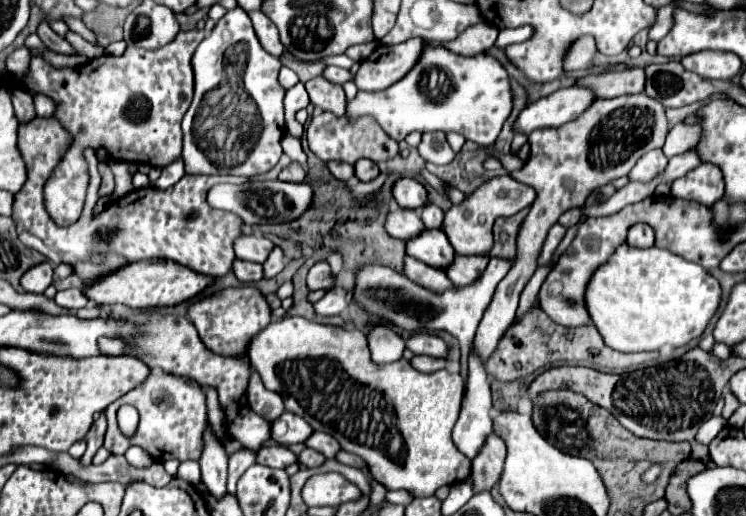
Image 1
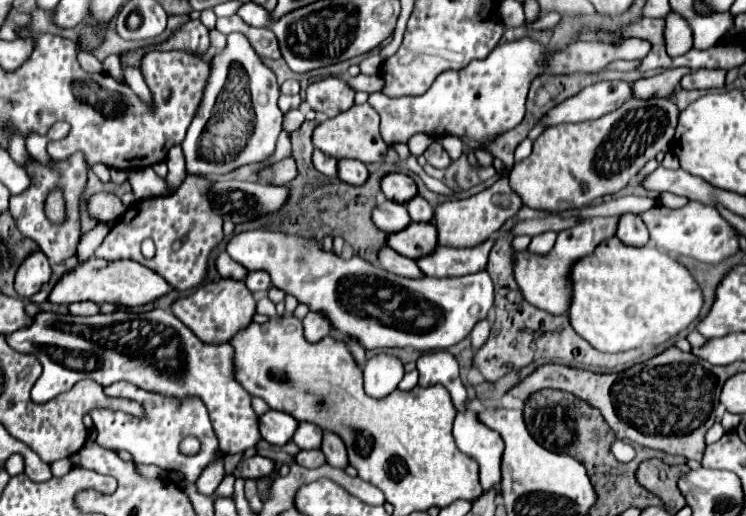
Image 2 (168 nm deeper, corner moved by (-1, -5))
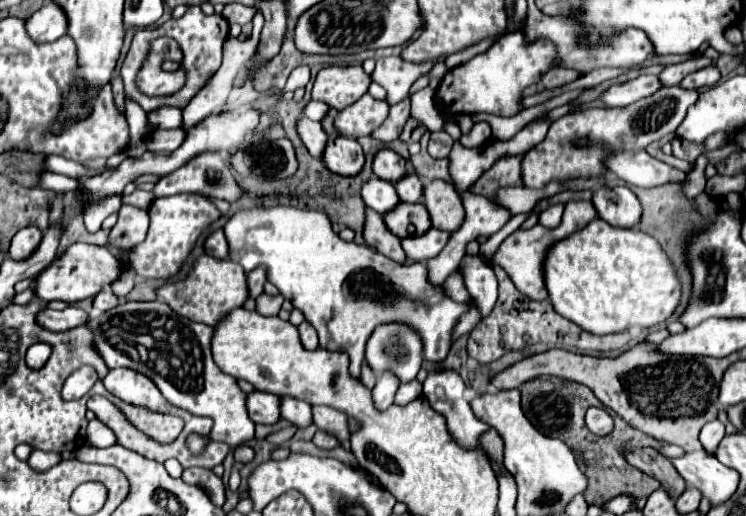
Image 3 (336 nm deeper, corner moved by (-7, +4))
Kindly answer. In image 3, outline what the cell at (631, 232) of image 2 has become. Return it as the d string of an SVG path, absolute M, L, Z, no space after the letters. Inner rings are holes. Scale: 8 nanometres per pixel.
M626 186L620 188L598 188L592 194L592 204L598 212L598 218L606 220L612 226L636 228L640 224L642 206L634 192Z

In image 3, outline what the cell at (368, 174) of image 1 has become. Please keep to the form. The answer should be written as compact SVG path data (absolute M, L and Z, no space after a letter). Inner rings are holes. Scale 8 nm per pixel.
M336 136L334 140L326 142L322 162L334 174L356 176L364 166L364 152L354 138Z

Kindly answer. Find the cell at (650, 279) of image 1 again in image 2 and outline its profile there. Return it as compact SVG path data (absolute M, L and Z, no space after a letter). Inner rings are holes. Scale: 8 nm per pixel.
M616 237L602 241L592 255L576 261L572 267L572 283L570 325L602 353L624 353L642 345L662 345L672 341L680 331L688 329L688 325L698 319L704 305L702 287L682 263L656 251L654 247L628 247Z

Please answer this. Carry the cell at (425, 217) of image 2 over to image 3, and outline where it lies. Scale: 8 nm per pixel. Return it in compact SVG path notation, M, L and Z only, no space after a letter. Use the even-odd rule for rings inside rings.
M408 170L408 174L406 174L402 180L394 182L394 188L396 188L396 194L400 196L402 202L416 204L416 202L420 202L420 198L422 198L422 182L420 182L420 178L416 176L414 170Z

